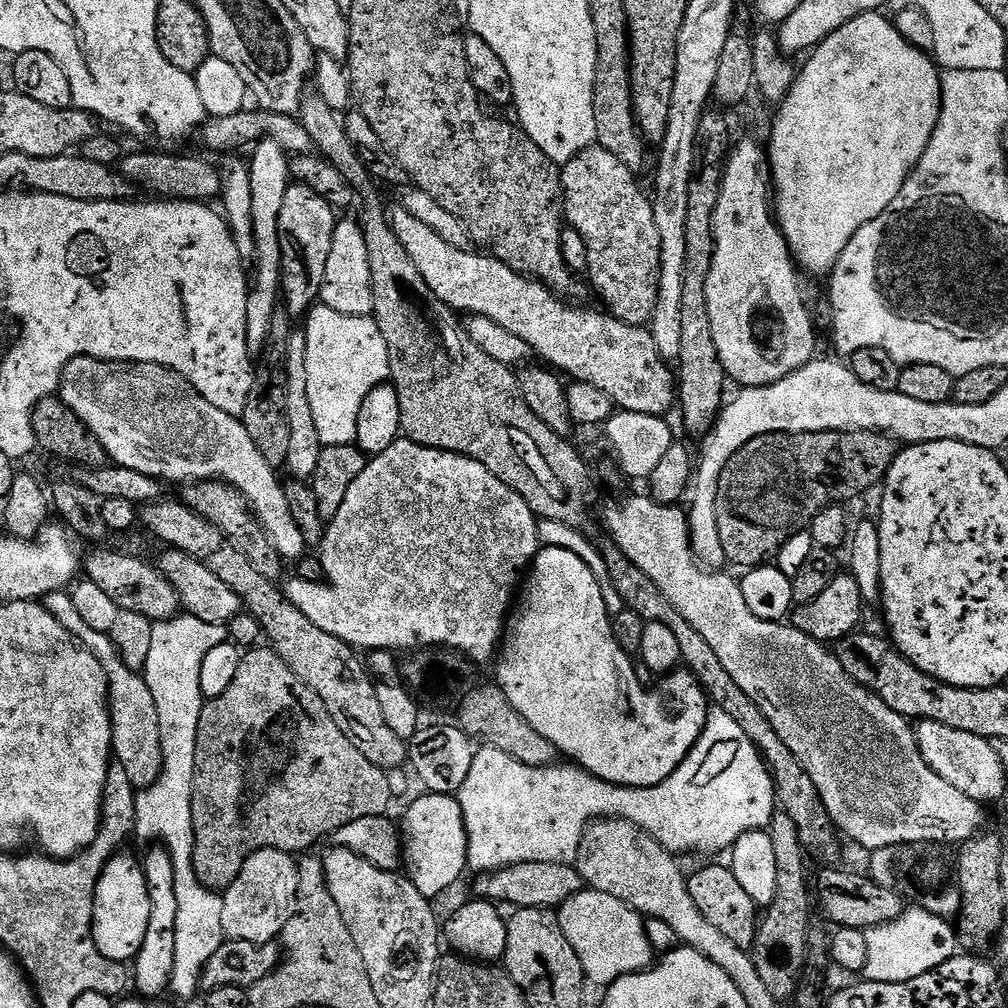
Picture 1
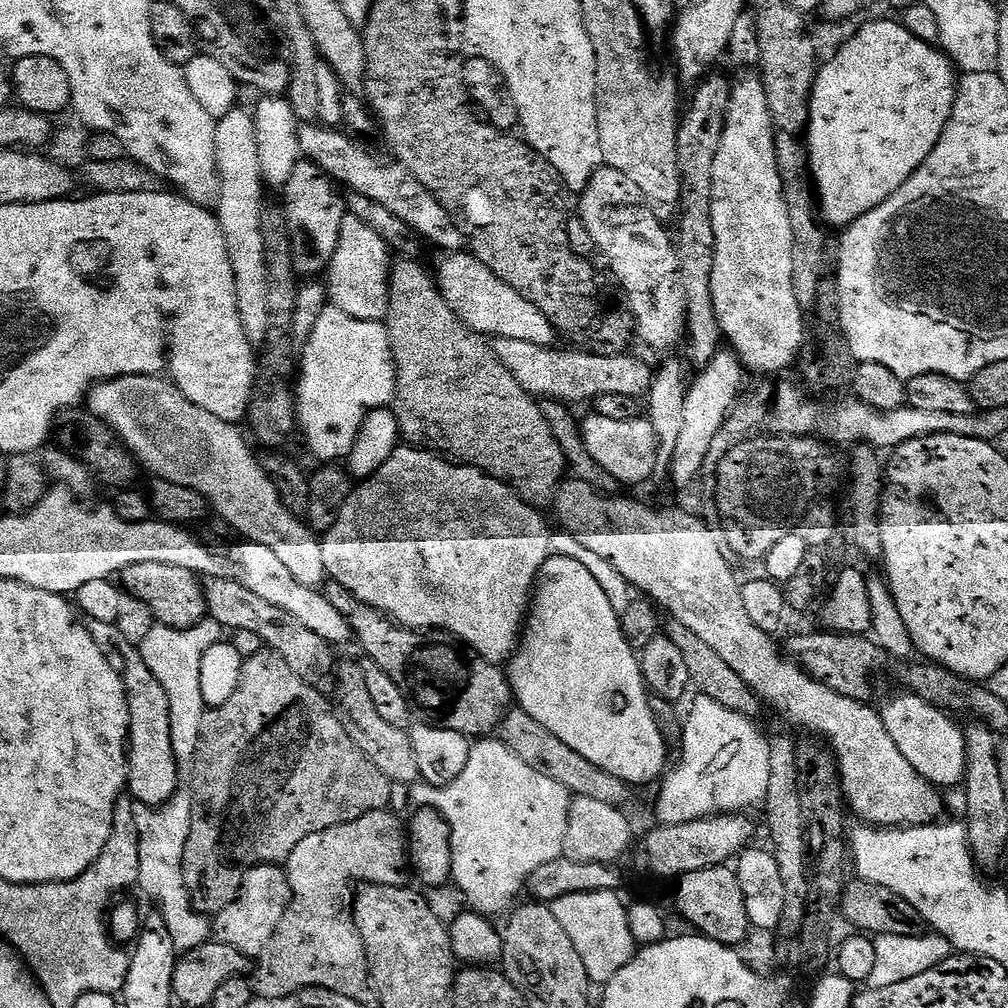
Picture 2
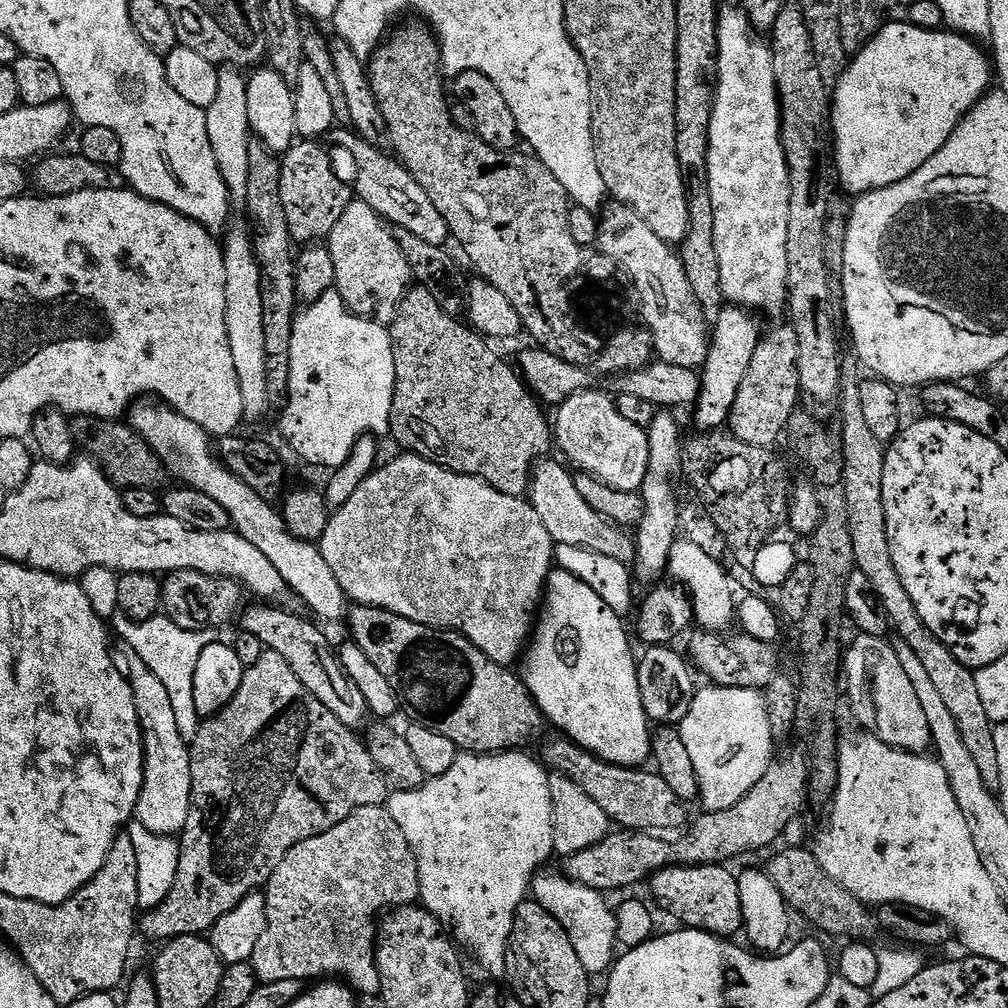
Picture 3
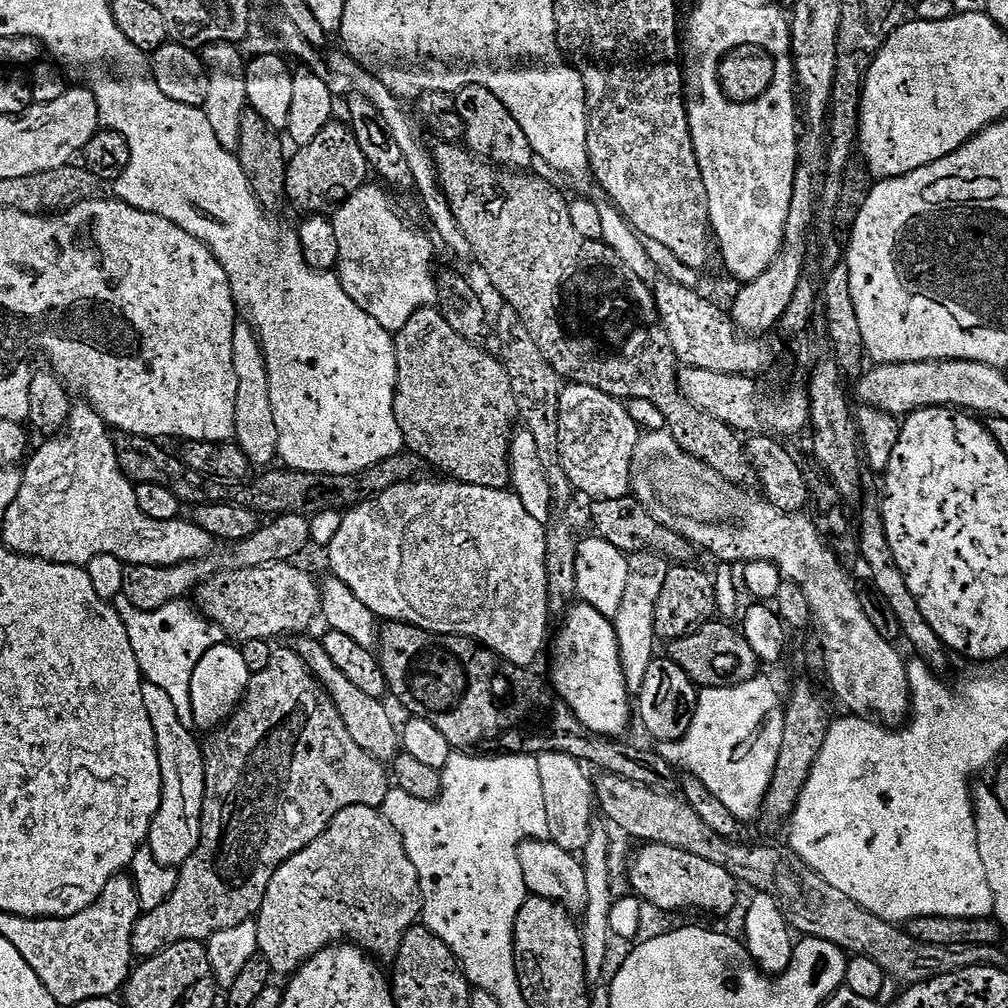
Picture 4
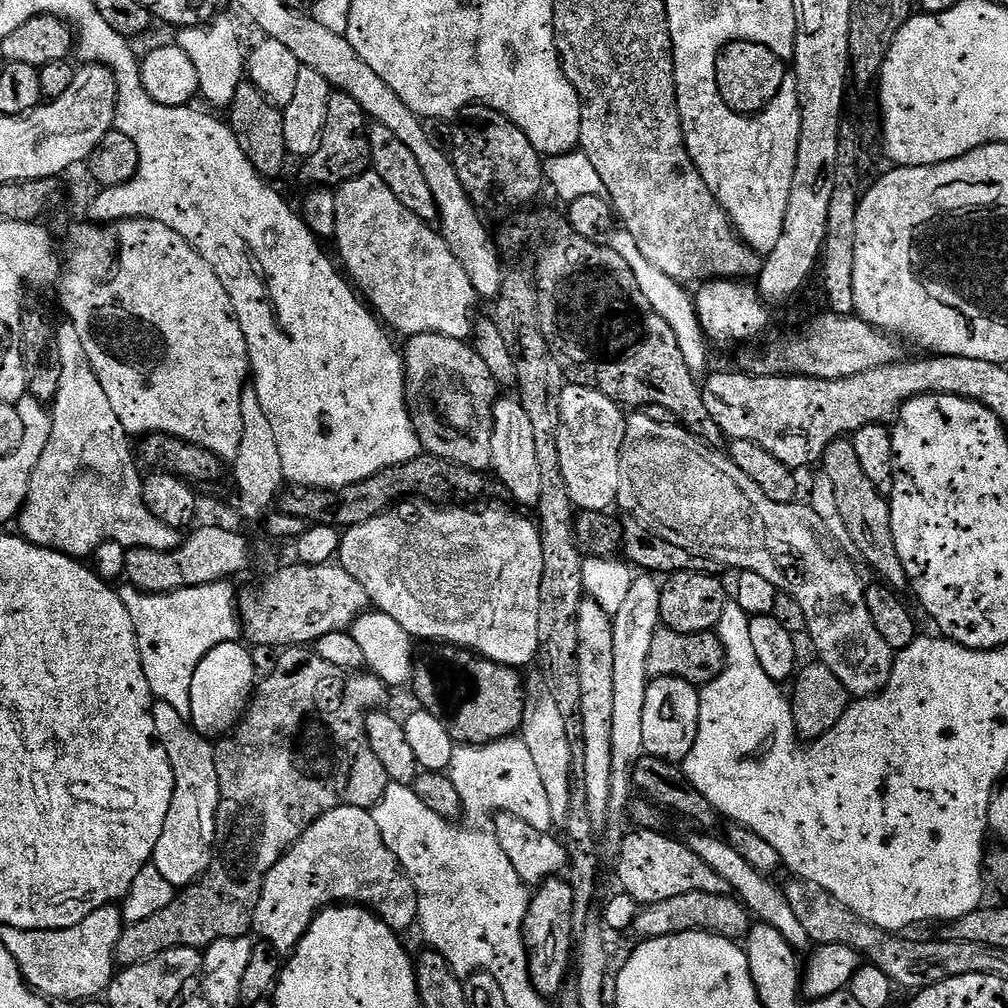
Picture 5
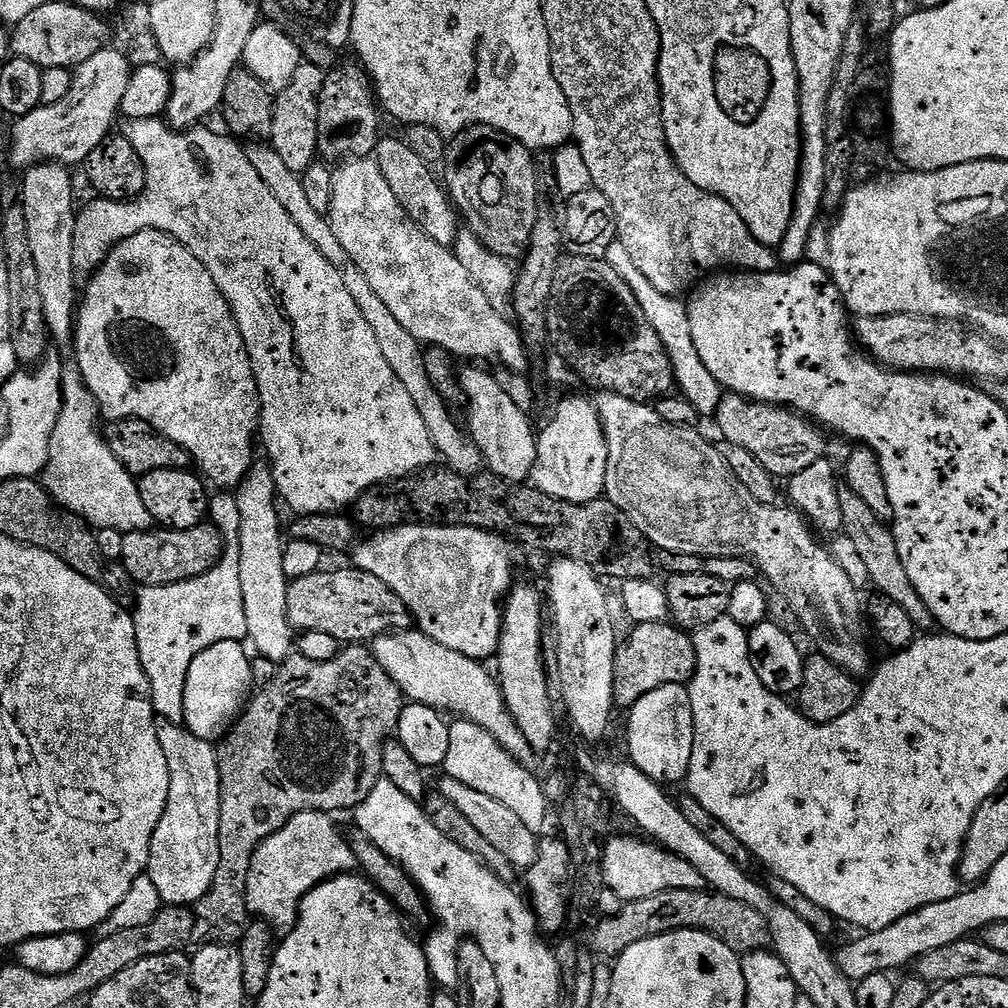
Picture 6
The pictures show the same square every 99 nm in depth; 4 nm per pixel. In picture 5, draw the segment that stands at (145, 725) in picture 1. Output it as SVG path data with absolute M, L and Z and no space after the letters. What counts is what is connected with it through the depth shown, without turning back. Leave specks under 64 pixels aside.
M156 700L153 703L152 717L156 739L166 750L166 758L170 758L170 770L174 770L174 796L150 864L173 888L183 890L200 879L212 860L216 843L216 810L220 801L216 750L209 737L198 735L186 717L166 706L166 702Z

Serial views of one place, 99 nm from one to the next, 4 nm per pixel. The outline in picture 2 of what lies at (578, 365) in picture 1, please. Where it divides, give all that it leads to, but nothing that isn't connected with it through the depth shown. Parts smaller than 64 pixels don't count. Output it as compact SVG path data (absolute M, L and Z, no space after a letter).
M461 250L445 255L444 261L440 264L440 269L434 272L434 279L440 289L440 295L444 298L444 303L450 306L450 310L457 316L467 328L480 333L485 338L519 338L521 342L534 342L534 346L551 348L557 343L558 333L552 324L532 302L522 298L518 290L506 286L506 282L499 280L493 272L484 265L478 257Z

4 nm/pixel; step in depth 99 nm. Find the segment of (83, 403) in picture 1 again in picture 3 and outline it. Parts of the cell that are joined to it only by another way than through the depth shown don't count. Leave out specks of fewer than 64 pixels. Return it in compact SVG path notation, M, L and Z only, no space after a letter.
M155 398L147 402L132 405L126 416L127 423L140 435L141 441L164 463L164 468L181 485L202 491L207 497L214 498L232 519L231 527L240 533L246 542L258 546L270 562L274 562L274 570L282 574L287 591L293 592L310 611L313 617L321 616L324 620L345 619L350 608L349 597L338 582L334 570L326 566L326 558L320 553L313 541L299 540L290 534L284 523L283 515L276 512L269 501L263 500L242 478L238 478L220 461L214 451L213 437L198 422L190 422L182 414L178 414L170 405Z

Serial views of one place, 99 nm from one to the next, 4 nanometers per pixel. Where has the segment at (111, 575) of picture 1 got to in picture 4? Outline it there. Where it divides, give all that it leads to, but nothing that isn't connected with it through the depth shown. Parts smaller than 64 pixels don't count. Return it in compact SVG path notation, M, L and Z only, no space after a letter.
M285 562L282 564L268 564L265 568L237 568L235 566L225 567L219 572L215 572L209 580L204 580L201 584L196 585L194 589L194 607L200 615L206 617L206 619L214 622L218 626L222 626L225 637L232 642L243 642L245 640L267 640L269 642L275 641L275 636L292 636L297 634L304 634L309 631L308 627L311 626L315 620L321 615L320 611L320 589L321 585L316 584L316 580L307 572L304 568L299 568L299 563Z

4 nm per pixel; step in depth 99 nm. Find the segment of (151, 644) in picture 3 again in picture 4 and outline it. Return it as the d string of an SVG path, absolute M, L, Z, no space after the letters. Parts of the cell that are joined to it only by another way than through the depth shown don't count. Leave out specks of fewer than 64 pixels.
M117 596L114 607L126 626L126 634L130 634L130 646L134 646L134 658L138 658L145 681L166 690L178 710L178 718L182 718L184 724L191 725L190 678L194 678L194 666L202 662L204 655L214 646L225 643L222 626L200 615L188 602L167 604L147 612L133 606L130 598Z

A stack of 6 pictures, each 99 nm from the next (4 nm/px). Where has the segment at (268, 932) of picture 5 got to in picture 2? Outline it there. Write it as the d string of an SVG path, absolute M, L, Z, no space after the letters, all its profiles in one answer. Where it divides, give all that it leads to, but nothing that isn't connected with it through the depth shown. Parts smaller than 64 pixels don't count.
M391 810L371 812L354 822L330 826L330 830L322 830L322 834L310 834L310 838L294 846L286 861L292 900L288 903L286 914L282 914L282 922L278 922L278 930L274 930L270 942L266 942L250 973L256 996L286 998L286 994L294 994L303 988L325 988L346 994L346 998L354 998L365 1006L377 1003L376 990L368 975L362 934L358 934L358 926L354 922L352 901L354 886L359 884L389 884L402 888L409 883L410 841L400 820L401 817Z

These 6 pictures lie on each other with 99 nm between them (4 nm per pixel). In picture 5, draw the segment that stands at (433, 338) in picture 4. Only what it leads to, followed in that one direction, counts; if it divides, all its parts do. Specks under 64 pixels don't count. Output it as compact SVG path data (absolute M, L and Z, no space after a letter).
M423 332L407 337L405 344L408 345L402 348L404 397L421 449L429 456L449 460L475 472L487 473L492 467L492 406L498 399L498 385L490 370L486 370L486 362L478 358L471 343L446 338L446 334Z

